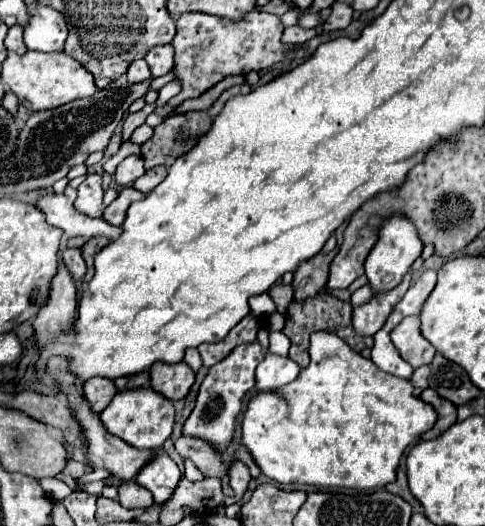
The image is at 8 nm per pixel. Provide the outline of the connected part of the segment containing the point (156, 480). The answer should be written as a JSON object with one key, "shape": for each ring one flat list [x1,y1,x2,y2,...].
{"shape":[[159,448,155,450,155,456,151,458,151,462,147,462,143,472,135,476,135,480,153,494,157,504,163,504,171,498,173,490,177,488,177,482,181,480,181,470,169,458,169,454]]}

